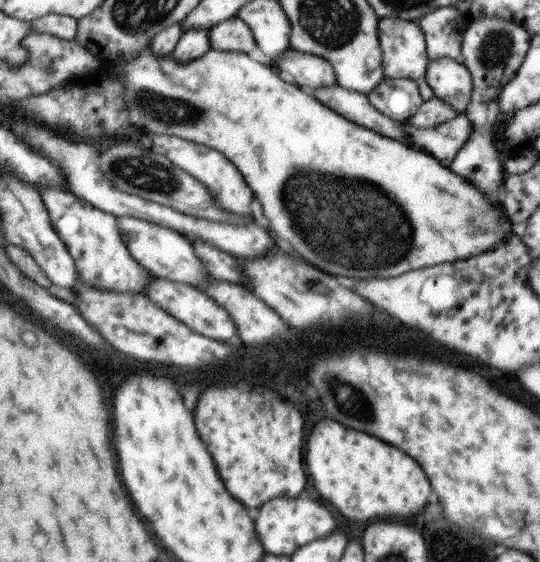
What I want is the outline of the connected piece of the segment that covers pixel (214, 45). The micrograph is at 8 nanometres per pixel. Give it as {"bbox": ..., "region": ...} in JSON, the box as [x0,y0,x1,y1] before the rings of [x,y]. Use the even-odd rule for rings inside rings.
{"bbox":[209,16,256,53],"region":[[[233,16],[209,28],[210,49],[224,52],[249,53],[256,46],[251,30]]]}

